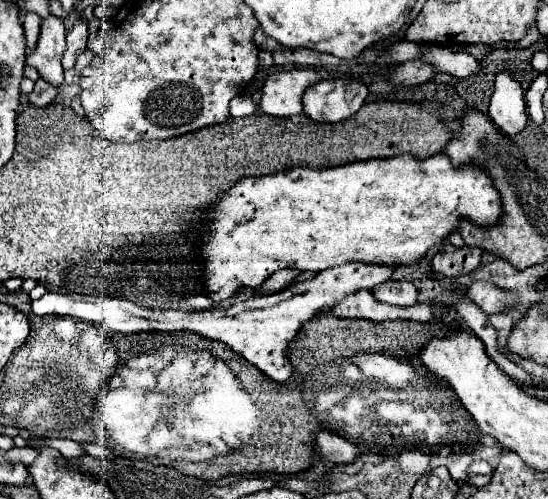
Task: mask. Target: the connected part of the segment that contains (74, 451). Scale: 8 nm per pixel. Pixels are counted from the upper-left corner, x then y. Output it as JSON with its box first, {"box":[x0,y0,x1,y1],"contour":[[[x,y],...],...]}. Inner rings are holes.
{"box":[29,438,84,458],"contour":[[[42,438],[42,439],[29,439],[31,445],[47,445],[53,447],[61,452],[67,458],[78,458],[84,456],[81,444],[69,439],[59,438]]]}

